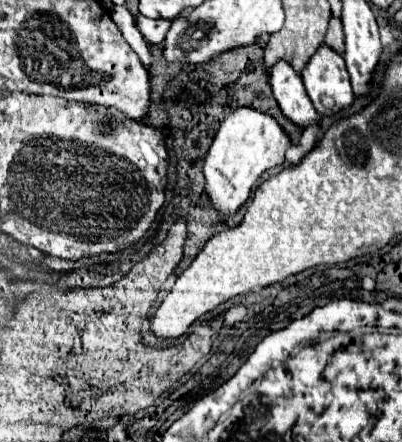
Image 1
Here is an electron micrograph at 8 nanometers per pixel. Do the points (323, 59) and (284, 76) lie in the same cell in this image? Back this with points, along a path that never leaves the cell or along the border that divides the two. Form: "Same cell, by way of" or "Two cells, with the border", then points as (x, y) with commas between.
Two cells, with the border (301, 75), (304, 88), (316, 112), (321, 117)

